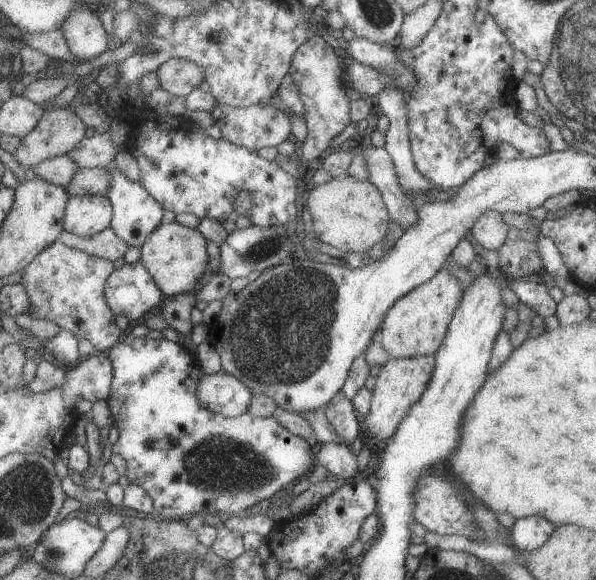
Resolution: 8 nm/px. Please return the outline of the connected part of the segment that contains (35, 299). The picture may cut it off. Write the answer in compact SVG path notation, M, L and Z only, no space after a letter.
M56 241L45 247L26 267L22 273L19 283L24 286L28 296L30 307L27 309L27 315L31 319L48 319L59 328L65 329L71 333L77 340L89 341L96 353L105 354L118 344L120 331L114 324L114 314L107 306L104 299L104 284L108 274L114 269L111 261L84 253L83 251L65 246L62 242Z

